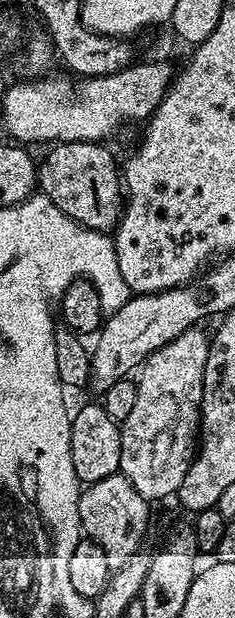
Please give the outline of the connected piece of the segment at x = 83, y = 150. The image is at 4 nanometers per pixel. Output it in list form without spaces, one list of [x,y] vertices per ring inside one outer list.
[[[77,140],[67,144],[55,143],[46,161],[37,165],[37,187],[68,218],[97,232],[109,233],[117,228],[124,207],[124,185],[120,164],[102,142]]]

